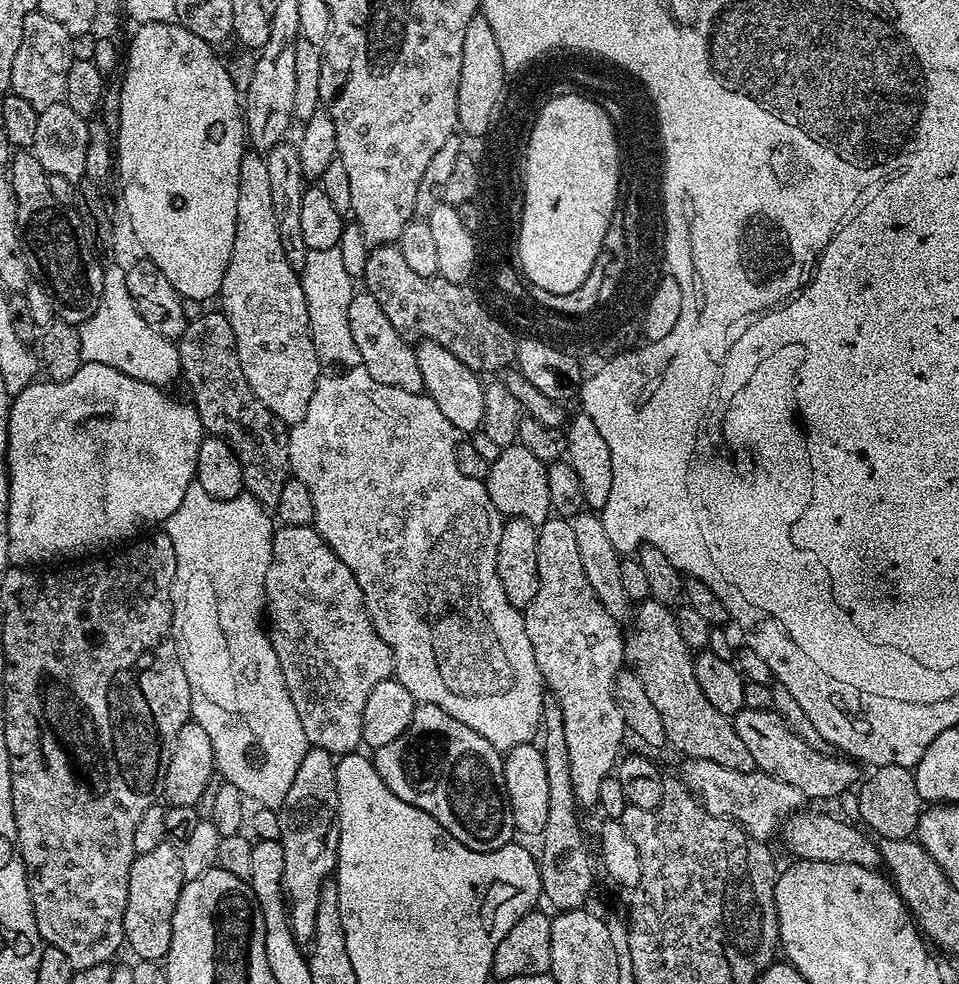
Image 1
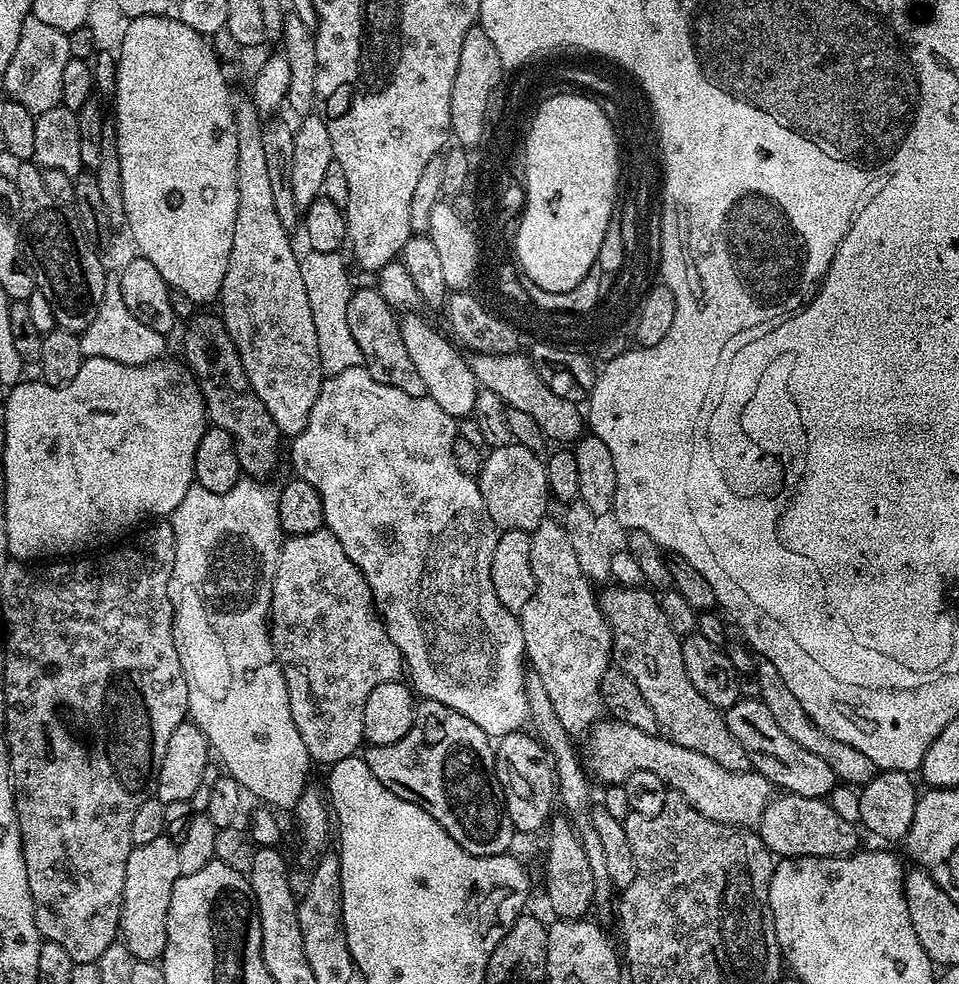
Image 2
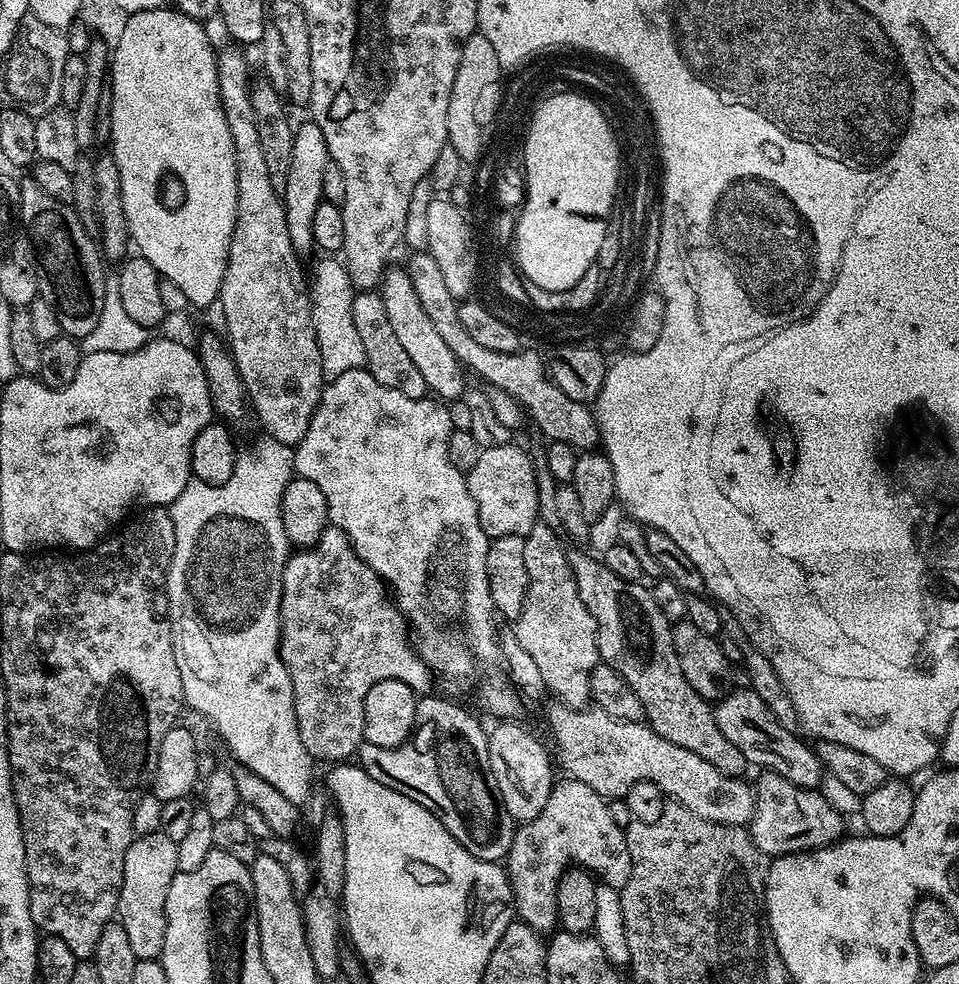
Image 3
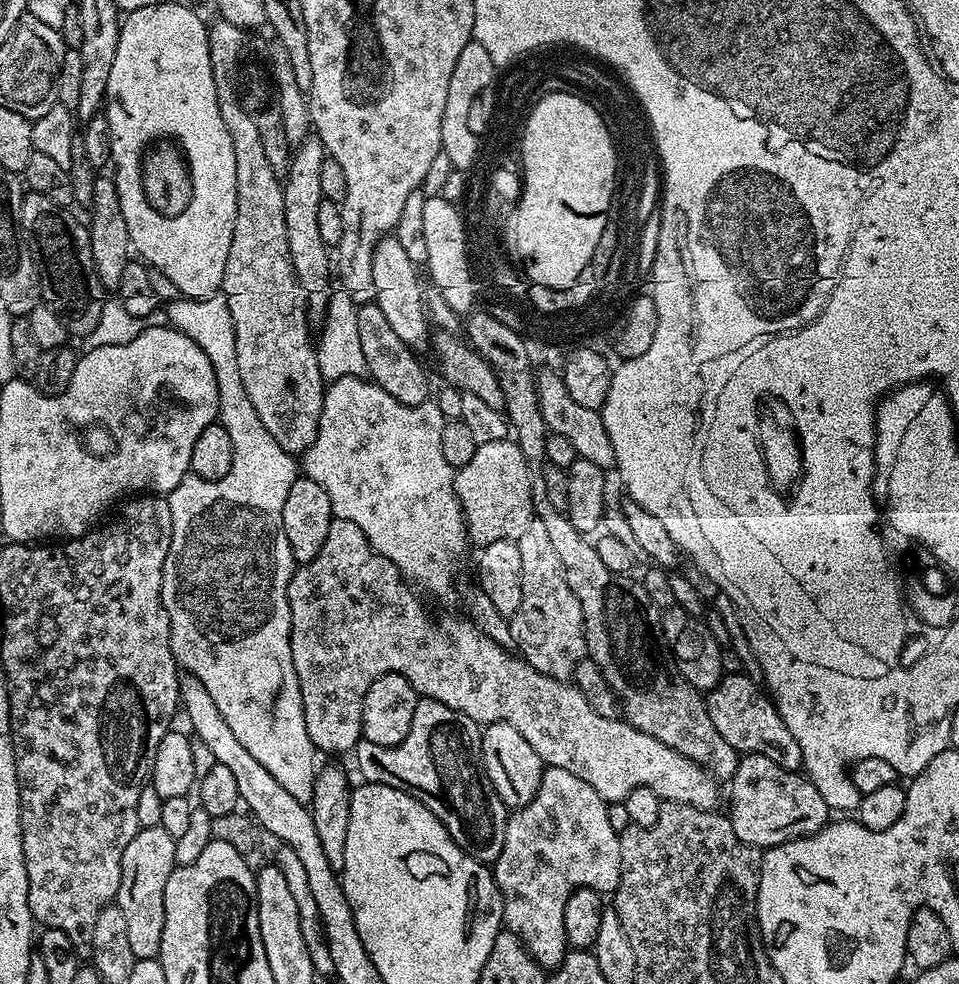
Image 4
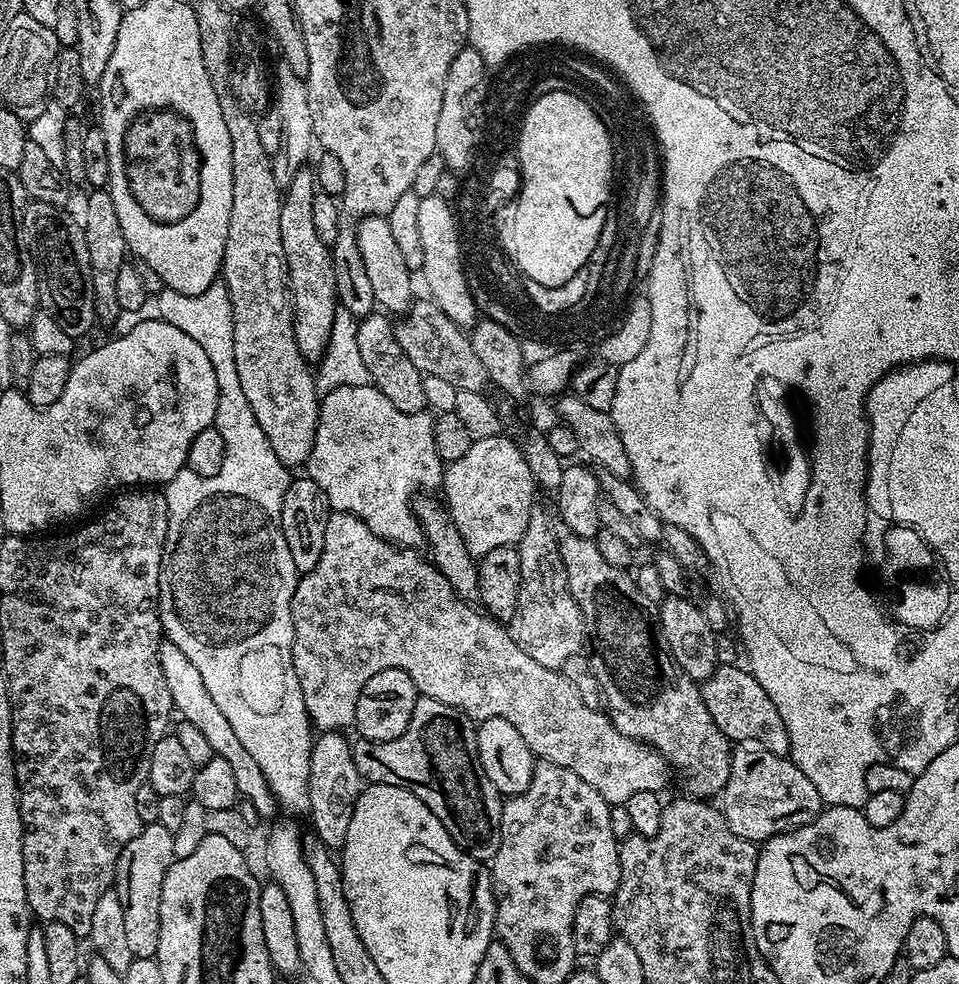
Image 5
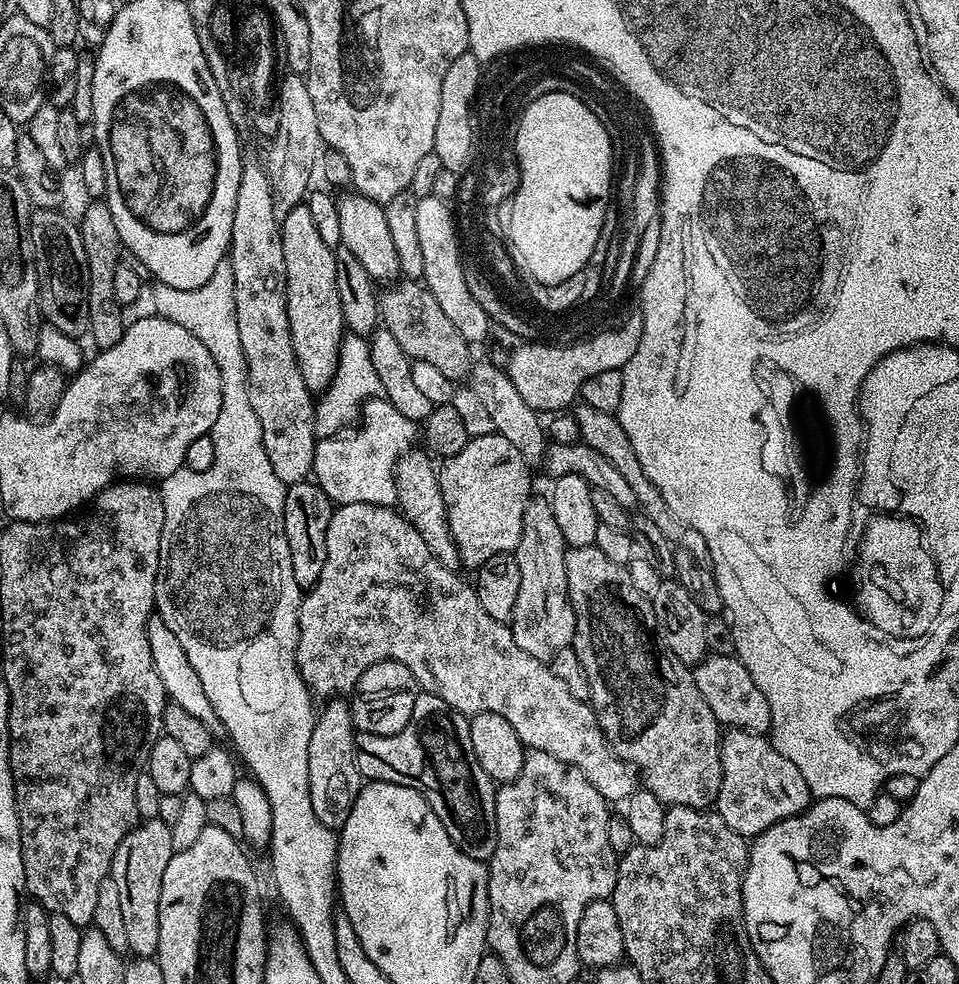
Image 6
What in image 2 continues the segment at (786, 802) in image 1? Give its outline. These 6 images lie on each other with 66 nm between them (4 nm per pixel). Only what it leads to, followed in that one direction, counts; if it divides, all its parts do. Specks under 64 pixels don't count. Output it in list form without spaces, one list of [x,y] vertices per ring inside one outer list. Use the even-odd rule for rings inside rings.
[[[604,718],[591,729],[591,736],[592,761],[587,762],[586,768],[593,777],[596,775],[601,780],[601,785],[623,785],[624,779],[634,770],[650,770],[650,774],[658,774],[658,778],[662,778],[662,782],[667,784],[671,791],[678,793],[690,806],[694,806],[694,810],[698,810],[698,814],[702,814],[714,822],[734,824],[738,828],[749,830],[755,829],[759,825],[768,801],[773,799],[774,785],[761,772],[726,770],[722,766],[718,766],[718,762],[706,758],[706,754],[686,750],[686,746],[678,746],[674,741],[664,739],[663,735],[646,734],[634,726],[621,724],[619,720]]]

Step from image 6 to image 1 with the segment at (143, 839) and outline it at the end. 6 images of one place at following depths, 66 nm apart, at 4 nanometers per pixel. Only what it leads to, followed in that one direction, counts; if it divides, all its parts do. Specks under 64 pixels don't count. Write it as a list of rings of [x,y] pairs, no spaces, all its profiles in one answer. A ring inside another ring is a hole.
[[[167,842],[155,850],[139,853],[130,866],[130,890],[126,894],[124,943],[136,960],[163,961],[170,950],[174,910],[186,881],[182,874],[180,849]]]

